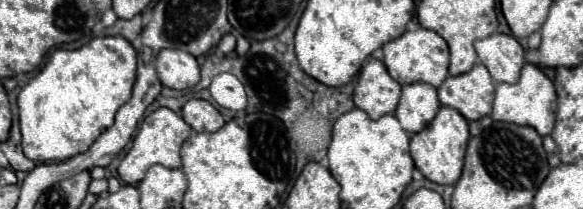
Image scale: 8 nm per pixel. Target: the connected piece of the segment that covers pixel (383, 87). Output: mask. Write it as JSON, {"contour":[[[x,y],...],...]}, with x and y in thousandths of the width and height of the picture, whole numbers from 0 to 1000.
{"contour":[[[633,292],[623,311],[605,483],[616,522],[623,522],[636,569],[650,569],[664,541],[678,541],[688,464],[688,407],[664,349],[657,292]]]}

